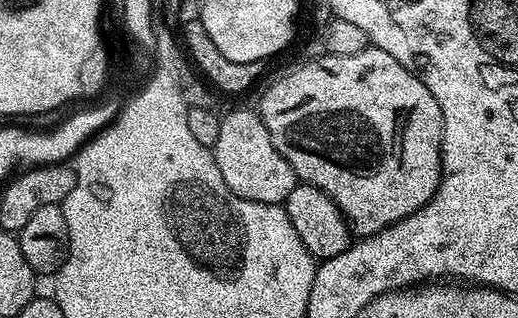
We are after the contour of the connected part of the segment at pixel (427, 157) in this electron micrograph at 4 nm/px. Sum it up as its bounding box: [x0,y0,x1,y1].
[257,45,443,236]

